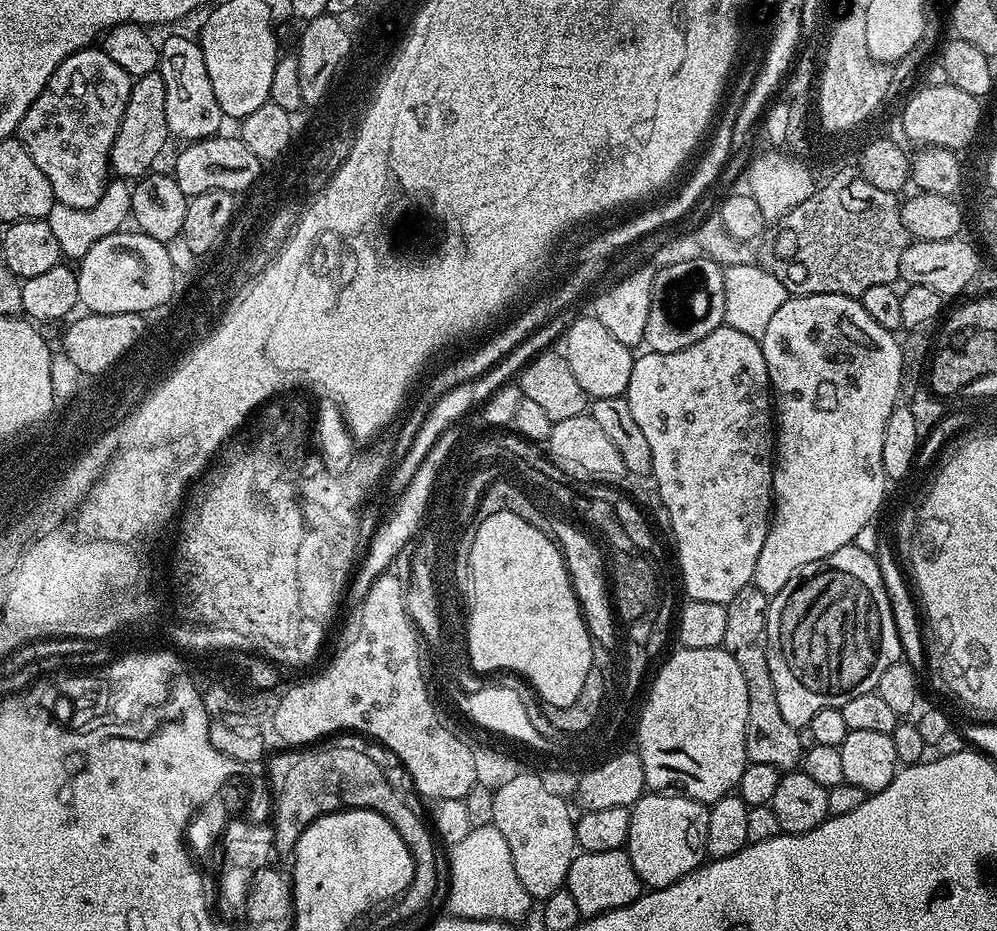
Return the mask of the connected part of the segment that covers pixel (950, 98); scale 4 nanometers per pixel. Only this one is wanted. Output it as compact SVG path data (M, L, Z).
M939 83L918 89L905 102L900 124L904 127L905 138L913 140L916 146L961 150L975 138L980 128L981 101L974 94L966 94L966 90L958 90L958 86Z

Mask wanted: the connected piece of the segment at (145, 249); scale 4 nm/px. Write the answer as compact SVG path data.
M121 230L108 237L99 238L84 257L78 261L78 294L80 304L89 313L149 314L155 308L169 303L173 289L173 275L177 269L172 265L169 245L155 240L139 230Z

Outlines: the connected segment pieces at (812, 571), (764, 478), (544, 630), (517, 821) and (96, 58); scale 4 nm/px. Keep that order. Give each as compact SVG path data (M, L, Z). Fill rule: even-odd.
M853 543L834 550L834 554L818 562L802 566L792 575L786 586L782 586L782 590L769 599L768 625L764 635L778 710L782 710L782 718L786 718L786 722L798 730L808 726L818 710L841 708L853 698L874 692L878 678L882 678L882 674L889 666L894 666L894 662L902 659L894 614L890 610L876 557L863 553Z
M721 326L706 338L694 342L694 346L686 346L686 350L673 352L654 352L644 350L632 362L630 382L626 399L630 411L634 414L634 422L638 422L652 455L651 479L656 479L656 492L660 495L660 504L668 515L668 524L672 527L672 536L676 539L676 556L680 559L680 576L684 579L684 596L698 602L718 602L728 605L738 594L738 590L752 584L754 566L758 566L758 554L762 554L762 542L766 542L766 534L770 527L770 517L774 507L772 499L772 470L774 467L774 400L770 395L766 358L760 349L759 339L750 337L740 330Z
M508 512L490 514L482 520L477 528L473 549L470 550L469 570L471 572L470 597L472 596L472 605L468 608L468 614L466 613L466 631L467 655L471 671L483 674L482 672L496 672L499 668L509 668L510 671L525 676L532 683L533 690L541 696L541 701L544 704L570 706L570 702L574 702L574 698L578 698L578 694L582 691L582 682L586 682L586 676L590 674L593 644L588 624L584 619L583 612L580 611L580 601L576 599L576 591L572 588L572 580L568 575L564 554L557 548L556 542L530 522L518 517L517 514Z
M524 770L517 777L508 776L500 789L493 791L494 816L492 825L506 838L506 846L510 846L510 858L514 862L514 874L518 874L518 882L526 890L533 901L543 902L550 898L559 888L568 882L568 871L572 860L577 856L576 820L574 812L568 809L568 804L559 796L557 789L542 782L540 774Z
M103 47L79 48L56 67L42 94L38 94L30 110L26 110L15 135L22 142L22 146L30 150L30 158L34 158L38 170L46 174L47 180L50 181L50 190L54 190L56 203L76 210L86 210L102 198L104 188L110 181L110 150L114 146L118 126L122 126L122 114L130 98L132 81L133 77L128 76L122 66L117 66L112 59L106 58Z

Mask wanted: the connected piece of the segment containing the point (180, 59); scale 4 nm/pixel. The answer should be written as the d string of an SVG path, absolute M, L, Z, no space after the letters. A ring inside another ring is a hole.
M168 36L159 45L160 50L160 67L158 69L162 82L166 82L166 126L168 127L169 133L173 137L176 136L180 139L180 142L191 142L193 140L204 140L207 136L217 135L221 131L220 123L226 120L225 114L222 109L218 106L218 98L214 98L214 86L210 86L210 74L206 74L206 58L202 58L202 50L200 49L199 43L195 39L192 40L188 36Z

